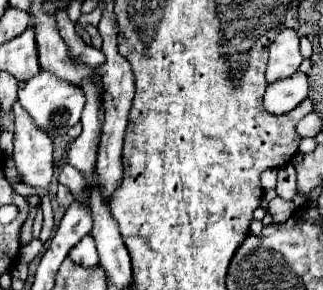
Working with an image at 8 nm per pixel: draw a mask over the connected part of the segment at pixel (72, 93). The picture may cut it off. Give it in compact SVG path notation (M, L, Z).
M42 70L38 76L30 78L24 88L18 90L18 100L42 130L46 130L50 136L62 136L80 122L86 96L76 84L66 84L66 80L58 80L52 72Z

